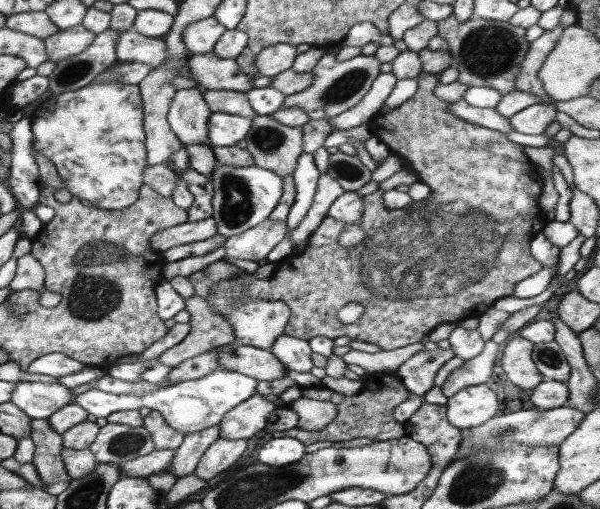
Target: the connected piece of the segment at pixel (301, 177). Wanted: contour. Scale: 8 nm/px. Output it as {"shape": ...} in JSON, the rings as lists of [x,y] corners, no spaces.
{"shape":[[[304,151],[298,157],[295,170],[292,174],[294,184],[296,185],[296,197],[293,207],[290,208],[285,220],[288,232],[296,229],[309,212],[317,186],[321,178],[323,178],[319,168],[314,163],[313,154]]]}

